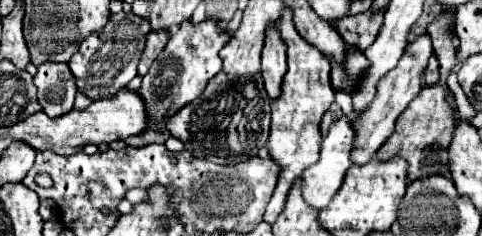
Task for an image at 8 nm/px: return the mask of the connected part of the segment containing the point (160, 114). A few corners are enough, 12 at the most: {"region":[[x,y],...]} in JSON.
{"region":[[217,21],[171,33],[143,77],[149,131],[131,147],[165,143],[167,121],[221,71],[229,41]]}

